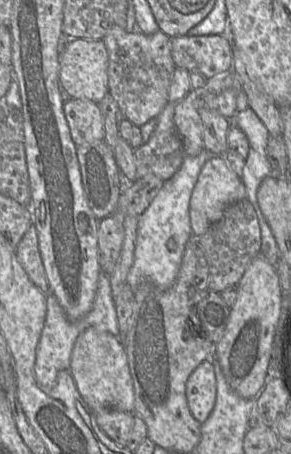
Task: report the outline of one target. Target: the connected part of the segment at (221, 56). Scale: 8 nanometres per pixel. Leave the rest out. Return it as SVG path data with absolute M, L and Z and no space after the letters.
M184 35L171 38L171 56L176 67L197 72L206 79L232 70L232 46L224 35Z

